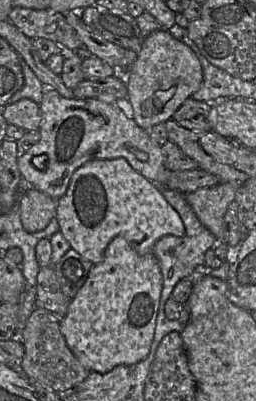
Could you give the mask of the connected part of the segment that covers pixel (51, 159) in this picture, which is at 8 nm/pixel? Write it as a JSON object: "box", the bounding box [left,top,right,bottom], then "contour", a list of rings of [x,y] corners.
{"box":[17,87,168,200],"contour":[[[44,87],[40,106],[40,140],[17,159],[18,169],[27,185],[55,200],[66,193],[73,173],[92,160],[124,158],[130,166],[158,186],[164,186],[168,178],[161,147],[156,144],[149,132],[141,128],[133,119],[133,114],[123,104],[104,102],[98,99],[67,99],[51,87]]]}

